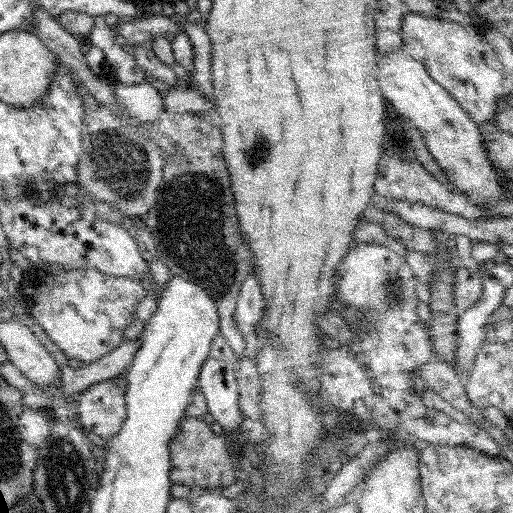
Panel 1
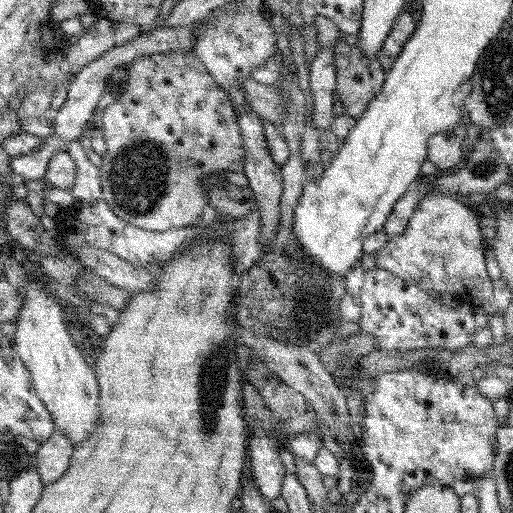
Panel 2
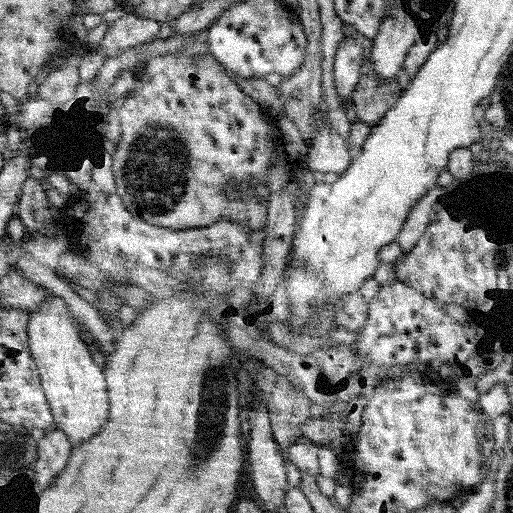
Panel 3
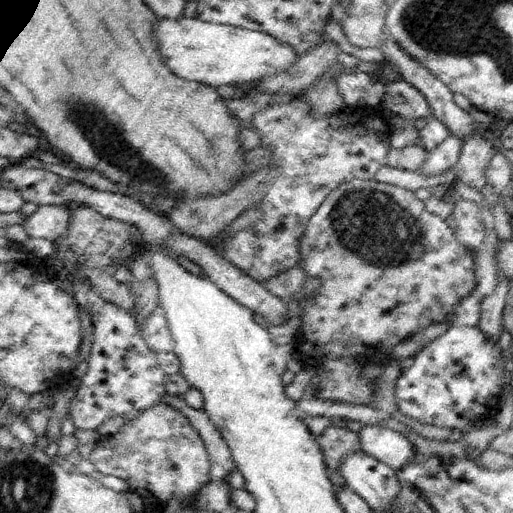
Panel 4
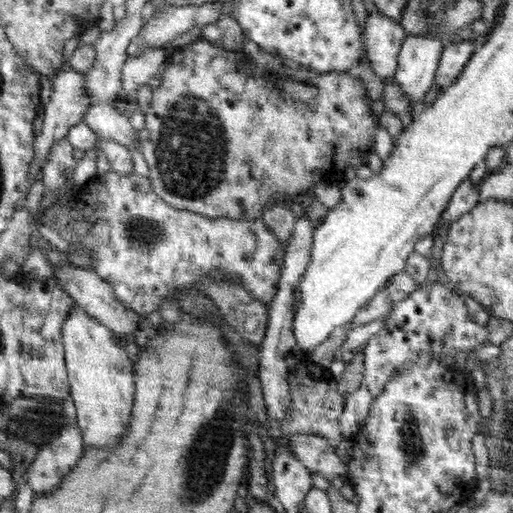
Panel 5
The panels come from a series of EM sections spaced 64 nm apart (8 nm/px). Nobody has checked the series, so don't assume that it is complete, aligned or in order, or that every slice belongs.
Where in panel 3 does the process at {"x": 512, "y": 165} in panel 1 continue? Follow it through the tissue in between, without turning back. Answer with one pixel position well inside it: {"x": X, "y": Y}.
{"x": 16, "y": 293}

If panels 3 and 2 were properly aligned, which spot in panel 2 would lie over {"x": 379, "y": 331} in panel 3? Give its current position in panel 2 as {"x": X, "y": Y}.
{"x": 371, "y": 322}

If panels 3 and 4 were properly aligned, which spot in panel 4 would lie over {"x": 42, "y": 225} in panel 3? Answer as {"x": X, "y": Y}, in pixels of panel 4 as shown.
{"x": 376, "y": 98}

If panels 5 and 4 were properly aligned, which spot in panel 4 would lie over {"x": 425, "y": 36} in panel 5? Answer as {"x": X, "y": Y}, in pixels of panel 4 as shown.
{"x": 384, "y": 489}

